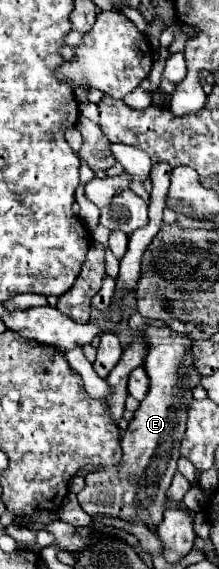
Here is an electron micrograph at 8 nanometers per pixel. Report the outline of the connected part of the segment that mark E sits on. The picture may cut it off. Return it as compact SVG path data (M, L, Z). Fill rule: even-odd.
M144 326L140 332L146 340L148 354L144 358L144 370L150 378L150 388L140 408L134 412L134 420L122 436L122 462L110 468L96 467L86 476L86 488L78 494L78 502L84 512L114 516L122 520L140 520L146 526L158 526L162 522L166 488L176 472L176 460L180 458L180 440L186 430L186 414L192 402L192 390L200 384L192 358L192 342L170 328Z

